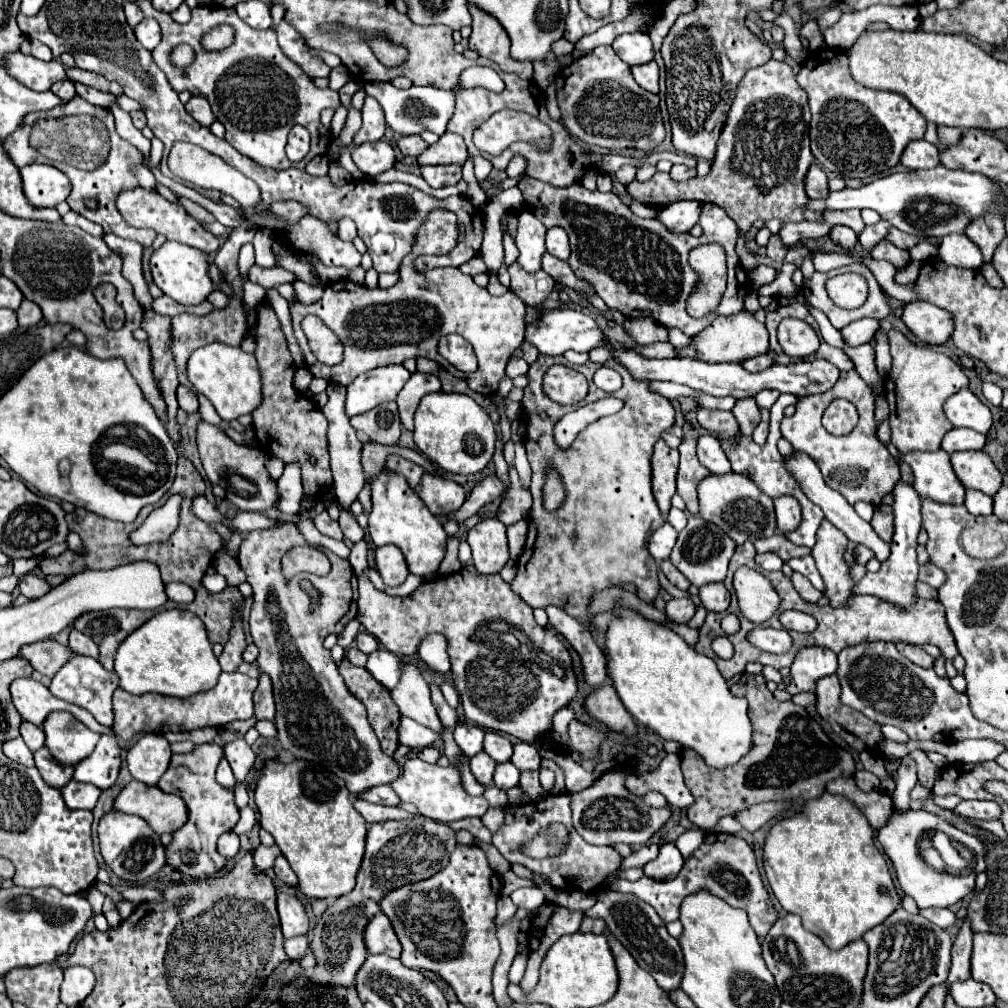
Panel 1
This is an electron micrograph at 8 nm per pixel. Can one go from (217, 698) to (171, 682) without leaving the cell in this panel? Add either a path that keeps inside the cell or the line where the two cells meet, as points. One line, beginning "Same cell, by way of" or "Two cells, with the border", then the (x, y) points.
Two cells, with the border (118, 687), (122, 691), (129, 692), (129, 694), (134, 694), (135, 696), (153, 693), (154, 695), (185, 699), (212, 690), (217, 685), (222, 672)

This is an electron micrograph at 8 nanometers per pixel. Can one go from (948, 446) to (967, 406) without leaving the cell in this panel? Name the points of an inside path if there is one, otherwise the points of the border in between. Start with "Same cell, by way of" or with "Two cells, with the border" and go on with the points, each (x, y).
Two cells, with the border (954, 427), (970, 428), (971, 430), (987, 435)

